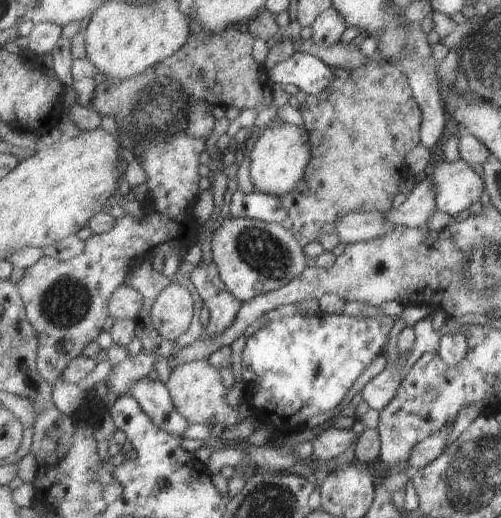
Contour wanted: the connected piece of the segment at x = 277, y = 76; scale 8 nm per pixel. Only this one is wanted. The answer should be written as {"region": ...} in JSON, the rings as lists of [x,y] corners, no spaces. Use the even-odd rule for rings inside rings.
{"region":[[[296,51],[283,63],[268,70],[273,83],[287,85],[292,83],[302,89],[312,99],[330,86],[335,72],[324,61],[307,52]]]}

